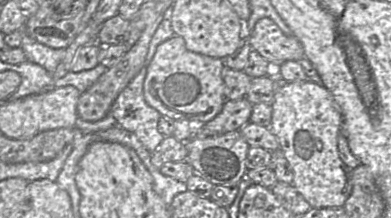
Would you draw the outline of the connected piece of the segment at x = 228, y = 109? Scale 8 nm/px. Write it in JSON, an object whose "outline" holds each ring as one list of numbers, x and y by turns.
{"outline":[[246,97,237,100,226,100,222,110,212,120,195,126,198,136,218,136,240,129,248,122,252,106]]}

